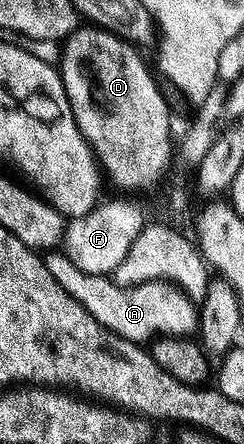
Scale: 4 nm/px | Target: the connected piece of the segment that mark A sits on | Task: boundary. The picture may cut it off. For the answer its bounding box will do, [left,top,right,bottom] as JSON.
[44,252,199,345]

